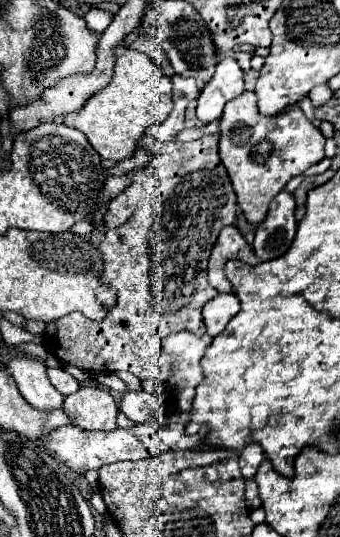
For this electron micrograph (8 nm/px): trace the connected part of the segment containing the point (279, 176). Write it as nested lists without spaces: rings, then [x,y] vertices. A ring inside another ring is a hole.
[[[242,92],[224,106],[218,152],[246,220],[250,224],[260,224],[266,218],[270,200],[284,190],[286,182],[324,158],[324,136],[304,116],[298,104],[288,106],[278,116],[262,116],[254,92]]]

